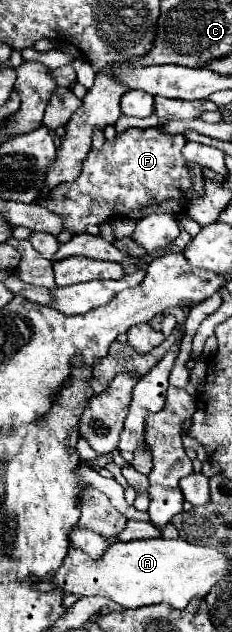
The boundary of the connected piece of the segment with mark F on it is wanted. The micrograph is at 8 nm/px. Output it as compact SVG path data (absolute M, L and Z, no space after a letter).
M162 125L156 129L126 129L114 141L92 149L84 159L80 177L56 187L52 197L40 201L40 205L48 205L50 211L62 215L66 229L84 233L88 225L114 219L116 213L136 219L146 205L162 203L168 197L190 197L192 181L182 157L184 143L184 135L168 135Z

